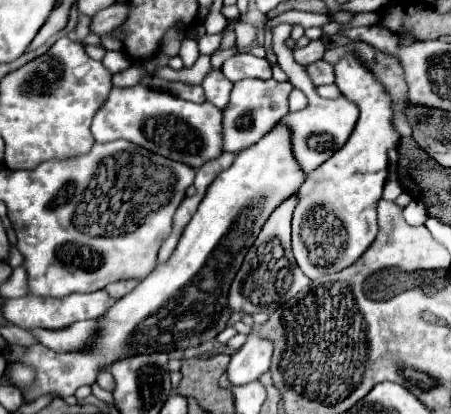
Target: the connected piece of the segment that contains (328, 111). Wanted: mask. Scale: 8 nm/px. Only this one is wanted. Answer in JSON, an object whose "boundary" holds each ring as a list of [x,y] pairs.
{"boundary":[[[278,24],[272,28],[272,40],[274,40],[274,52],[278,56],[278,64],[280,68],[288,74],[292,86],[300,88],[306,98],[308,98],[308,106],[304,110],[298,112],[288,112],[286,118],[280,120],[280,126],[288,126],[290,128],[290,136],[292,136],[292,154],[296,158],[296,162],[300,164],[300,170],[304,174],[310,174],[312,170],[316,170],[322,162],[326,162],[342,144],[346,144],[356,120],[358,120],[358,108],[354,102],[346,100],[344,96],[336,98],[336,100],[324,100],[318,96],[316,86],[312,84],[306,68],[302,64],[298,64],[292,56],[292,50],[284,44],[284,40],[290,36],[292,26],[290,24]]]}

